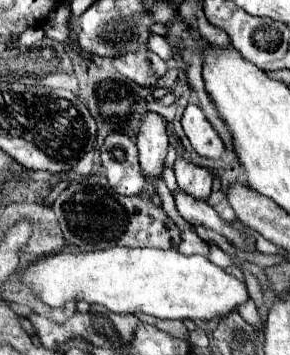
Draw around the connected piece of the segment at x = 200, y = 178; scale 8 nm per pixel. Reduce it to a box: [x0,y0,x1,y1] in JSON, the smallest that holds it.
[174,159,212,201]

